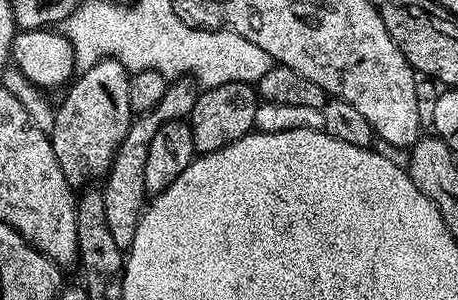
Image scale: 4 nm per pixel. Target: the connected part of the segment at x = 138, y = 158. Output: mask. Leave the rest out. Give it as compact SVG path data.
M182 77L172 80L167 93L163 93L163 101L159 101L155 109L140 112L129 124L127 137L123 137L117 154L113 156L113 166L104 180L103 190L107 205L107 221L111 225L111 237L117 239L119 249L123 252L128 252L131 241L135 241L135 229L141 220L141 212L147 206L143 172L147 166L147 149L151 149L151 137L159 133L159 125L172 119L185 119L189 116L198 94L198 84L192 78Z

